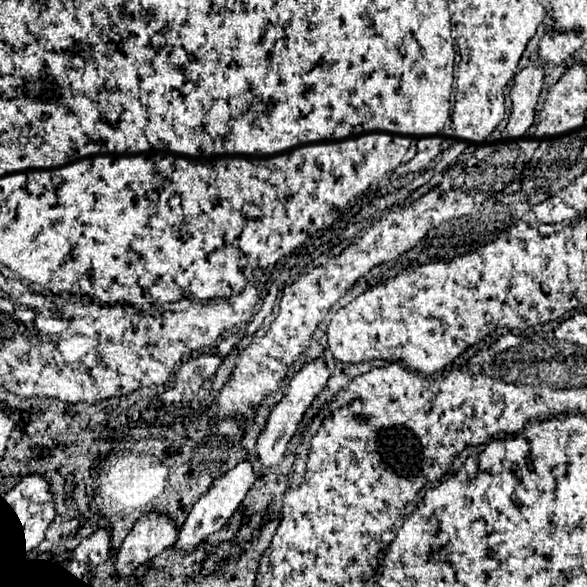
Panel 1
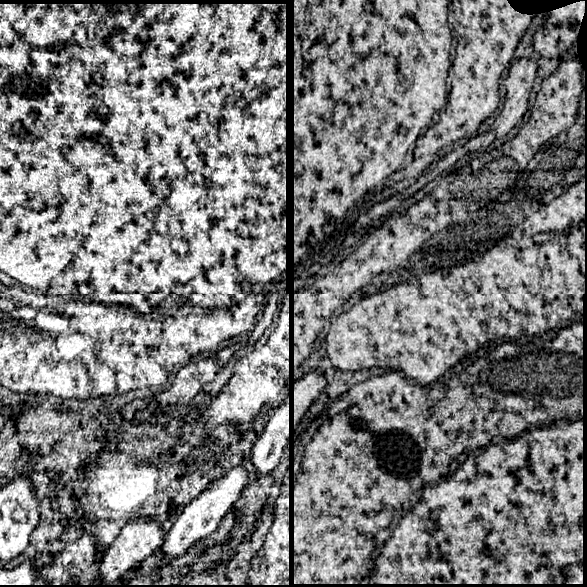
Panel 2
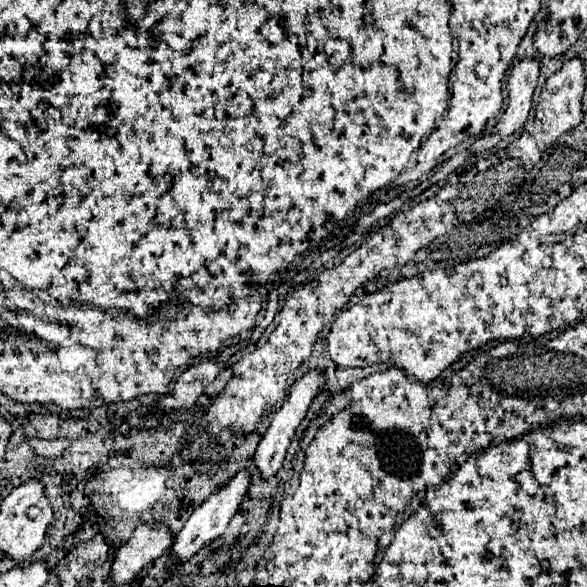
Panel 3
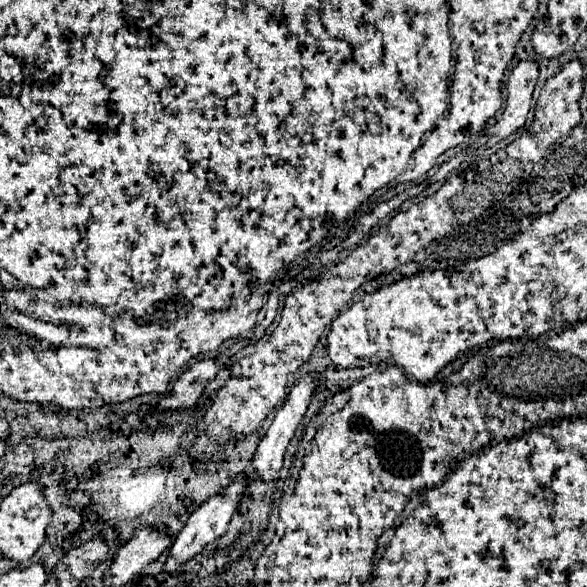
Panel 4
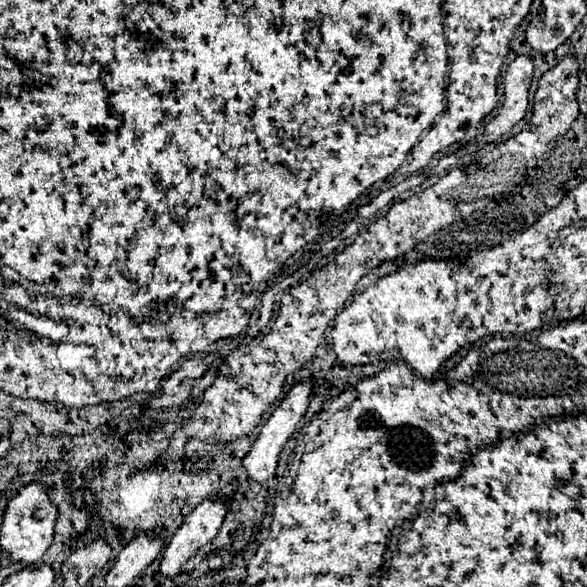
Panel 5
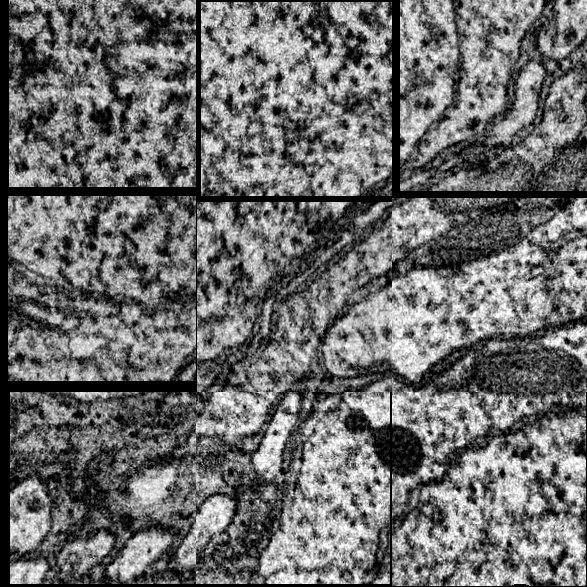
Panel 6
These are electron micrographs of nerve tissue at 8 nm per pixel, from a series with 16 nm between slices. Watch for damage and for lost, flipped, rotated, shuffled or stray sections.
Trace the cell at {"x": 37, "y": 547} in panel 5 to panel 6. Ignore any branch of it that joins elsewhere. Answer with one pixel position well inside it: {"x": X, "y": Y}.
{"x": 23, "y": 521}

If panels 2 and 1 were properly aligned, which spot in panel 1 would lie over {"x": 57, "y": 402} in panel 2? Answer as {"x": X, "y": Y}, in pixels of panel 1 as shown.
{"x": 64, "y": 406}

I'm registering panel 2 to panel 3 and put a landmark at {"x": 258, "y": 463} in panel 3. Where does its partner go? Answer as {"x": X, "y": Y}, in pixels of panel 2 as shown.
{"x": 253, "y": 462}

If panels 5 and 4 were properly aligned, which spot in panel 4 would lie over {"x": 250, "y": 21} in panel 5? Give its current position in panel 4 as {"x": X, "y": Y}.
{"x": 249, "y": 15}

